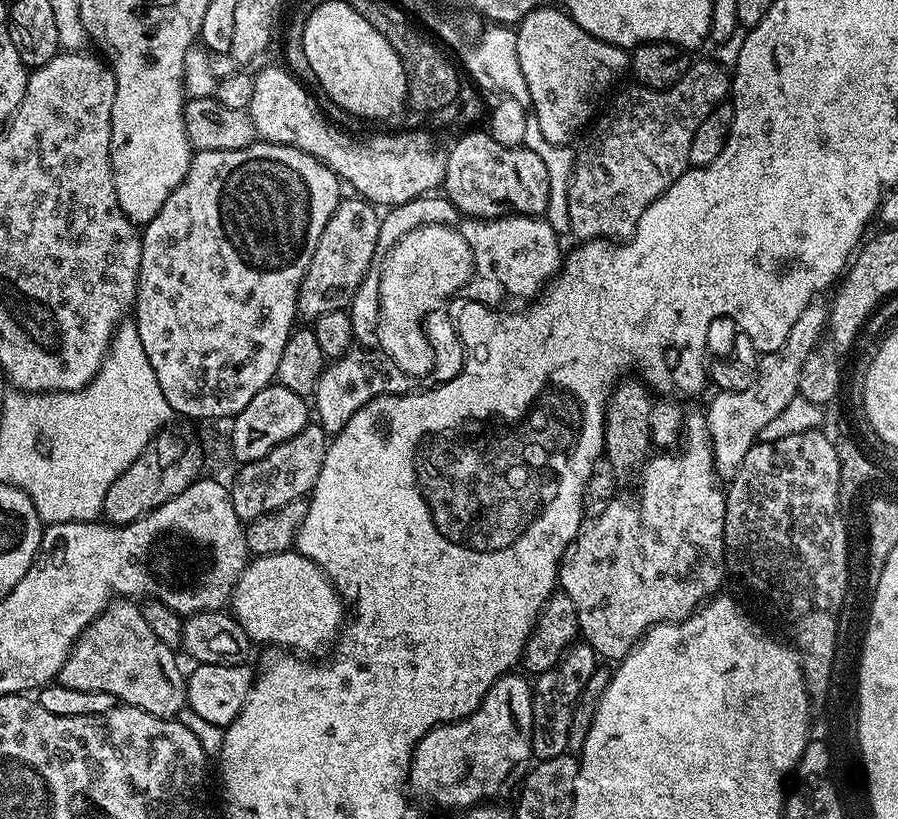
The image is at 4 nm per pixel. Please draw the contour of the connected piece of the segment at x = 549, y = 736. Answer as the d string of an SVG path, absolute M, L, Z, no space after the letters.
M577 642L565 650L564 655L548 672L541 672L532 684L534 722L532 723L532 755L537 761L554 758L568 752L570 718L574 718L574 706L590 678L598 667L596 651L588 644Z

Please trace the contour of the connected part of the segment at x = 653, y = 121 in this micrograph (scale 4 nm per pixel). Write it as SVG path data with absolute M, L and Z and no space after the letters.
M715 59L700 60L689 63L686 74L682 74L682 78L674 86L663 90L658 88L645 88L643 86L631 86L625 92L620 92L616 96L616 101L608 108L608 113L601 118L600 121L595 121L596 129L592 132L592 137L584 144L584 149L581 152L577 151L574 156L572 165L572 180L568 183L568 226L571 235L576 235L577 241L585 240L607 240L609 242L624 242L627 241L638 226L638 222L642 218L642 214L646 210L646 206L650 206L650 202L657 200L663 192L665 192L677 178L684 172L687 172L690 165L688 155L690 154L690 142L694 138L696 128L702 126L702 122L706 122L706 118L718 105L725 103L730 96L730 76L725 67L717 63Z

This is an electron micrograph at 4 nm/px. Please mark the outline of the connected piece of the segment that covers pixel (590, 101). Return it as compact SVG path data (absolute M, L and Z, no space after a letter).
M560 6L526 14L515 31L518 61L532 99L530 108L538 118L538 126L542 126L542 135L555 144L571 145L576 131L593 119L592 111L600 96L606 95L608 87L629 71L629 53L582 30Z

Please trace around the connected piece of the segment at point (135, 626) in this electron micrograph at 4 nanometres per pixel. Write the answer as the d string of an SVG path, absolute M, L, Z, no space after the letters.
M116 598L107 604L104 612L98 614L98 618L94 618L94 622L90 622L87 630L76 639L76 645L72 647L72 653L68 655L66 662L62 666L58 683L66 686L70 690L86 690L87 692L90 690L98 690L106 694L114 694L120 704L128 704L131 708L141 708L155 716L176 718L179 717L180 711L186 706L186 676L183 671L180 673L180 668L176 665L176 655L177 653L173 649L168 648L162 642L158 642L158 637L155 636L154 630L150 630L150 626L146 626L146 618L142 618L139 603L133 602L128 598Z

